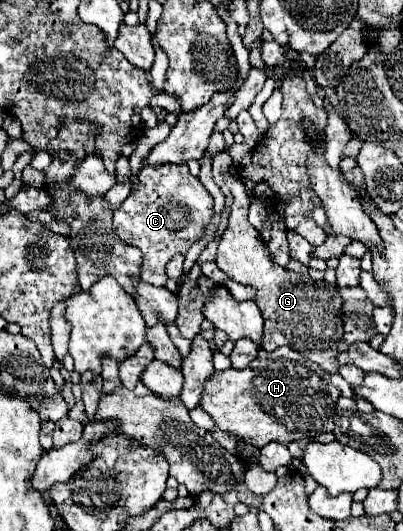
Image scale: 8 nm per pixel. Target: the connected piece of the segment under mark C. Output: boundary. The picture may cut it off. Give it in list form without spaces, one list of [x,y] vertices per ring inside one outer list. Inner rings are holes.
[[[185,163],[145,165],[139,171],[139,189],[133,191],[119,209],[115,209],[113,227],[121,241],[141,249],[141,279],[145,283],[163,287],[167,281],[165,265],[169,259],[173,255],[185,255],[189,247],[201,239],[213,213],[213,197],[201,185],[201,181],[189,173]]]

